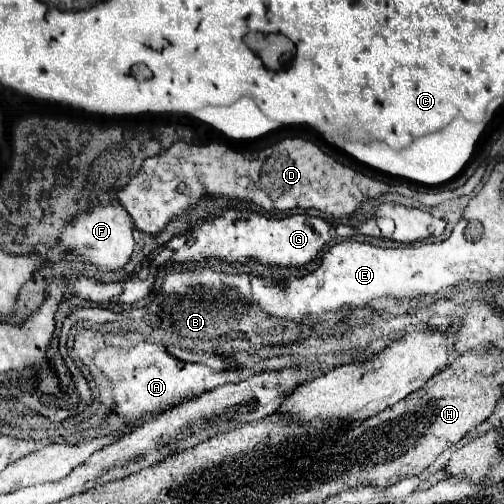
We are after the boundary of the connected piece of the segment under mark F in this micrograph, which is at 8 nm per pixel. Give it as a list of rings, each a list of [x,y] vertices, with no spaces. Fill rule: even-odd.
[[[108,204],[108,206],[94,206],[86,212],[78,212],[62,230],[62,242],[58,242],[52,248],[52,262],[64,252],[74,250],[82,254],[88,262],[96,264],[102,270],[122,270],[132,254],[134,238],[132,238],[132,218],[120,204]]]

